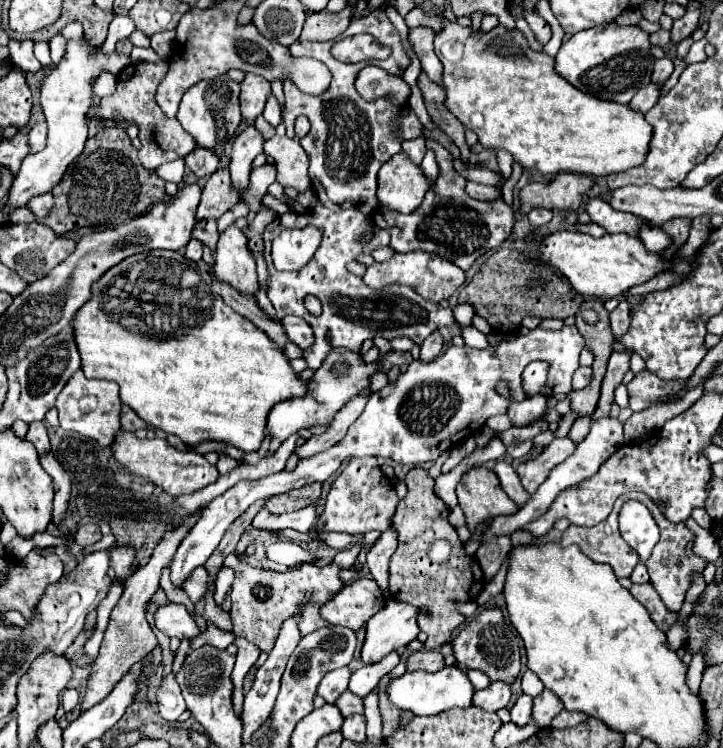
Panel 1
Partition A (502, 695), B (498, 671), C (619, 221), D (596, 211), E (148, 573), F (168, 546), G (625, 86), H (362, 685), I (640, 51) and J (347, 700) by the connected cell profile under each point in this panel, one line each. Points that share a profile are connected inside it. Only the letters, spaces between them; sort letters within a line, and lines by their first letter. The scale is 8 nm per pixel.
A
B
C D
E F
G I
H
J

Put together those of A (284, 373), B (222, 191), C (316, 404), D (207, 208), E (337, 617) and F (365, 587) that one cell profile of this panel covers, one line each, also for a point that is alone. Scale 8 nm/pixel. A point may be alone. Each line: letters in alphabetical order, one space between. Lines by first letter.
A
B D
C
E F

